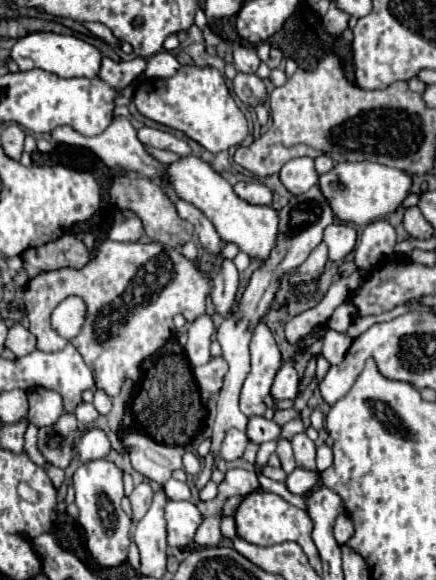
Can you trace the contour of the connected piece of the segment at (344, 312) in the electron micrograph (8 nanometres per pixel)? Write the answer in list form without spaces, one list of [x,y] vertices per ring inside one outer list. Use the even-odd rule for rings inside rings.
[[[346,302],[346,304],[340,304],[336,310],[334,310],[334,314],[330,316],[330,320],[328,320],[328,326],[332,328],[332,330],[336,330],[336,332],[346,332],[348,330],[348,326],[352,324],[352,314],[354,314],[354,306],[350,304],[350,302]]]

